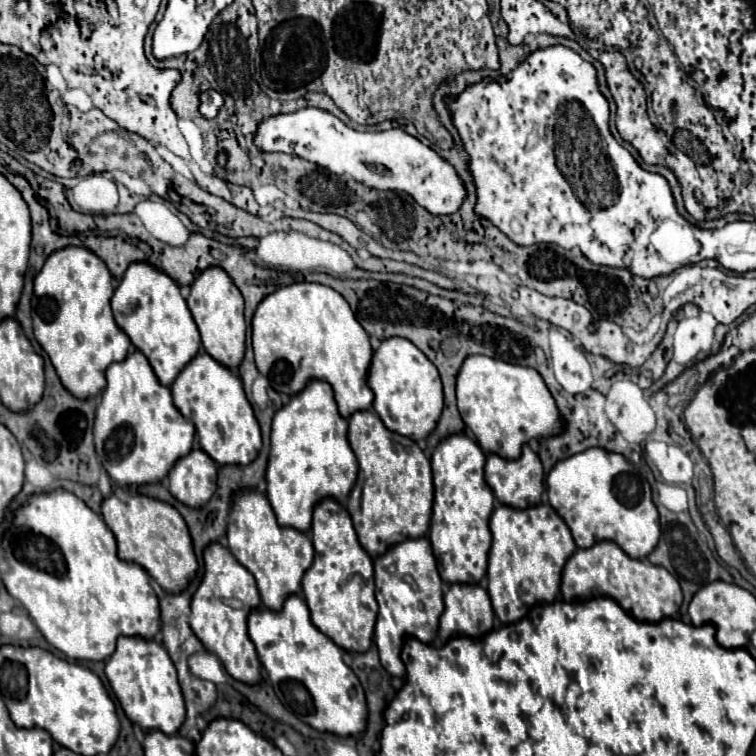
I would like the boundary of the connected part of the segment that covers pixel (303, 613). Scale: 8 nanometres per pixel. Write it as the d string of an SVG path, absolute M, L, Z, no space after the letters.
M287 597L283 609L273 613L259 609L249 615L249 637L257 647L263 669L281 703L303 723L321 733L349 737L367 727L367 701L363 687L351 667L343 661L343 651L323 635L309 617L303 597Z

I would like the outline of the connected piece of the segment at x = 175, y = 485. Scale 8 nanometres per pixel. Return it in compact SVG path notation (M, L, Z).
M193 449L187 457L181 457L169 471L171 495L187 507L203 507L215 493L217 465L201 449Z

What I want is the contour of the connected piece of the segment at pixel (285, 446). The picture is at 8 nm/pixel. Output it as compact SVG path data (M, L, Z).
M311 381L299 395L293 395L289 405L273 417L271 453L267 467L267 499L281 527L295 527L307 533L311 529L311 513L315 505L331 497L345 503L355 479L357 459L347 441L347 419L337 411L333 389L325 381Z

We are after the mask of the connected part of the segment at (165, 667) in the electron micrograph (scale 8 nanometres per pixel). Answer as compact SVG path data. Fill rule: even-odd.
M119 637L115 653L107 659L105 675L131 723L147 731L163 731L175 735L185 721L185 701L177 683L177 671L157 641L141 637Z

